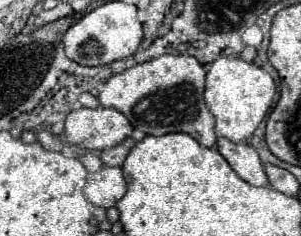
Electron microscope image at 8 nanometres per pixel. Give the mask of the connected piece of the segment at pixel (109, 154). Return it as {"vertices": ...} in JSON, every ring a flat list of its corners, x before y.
{"vertices":[[129,137,129,139,125,139,123,143,119,143,119,145,111,147,111,149,105,149,105,151,103,151,103,157,101,157,103,165,123,167,125,157,127,157,127,153,133,149,133,145,137,145,137,141,135,141,133,137]]}

